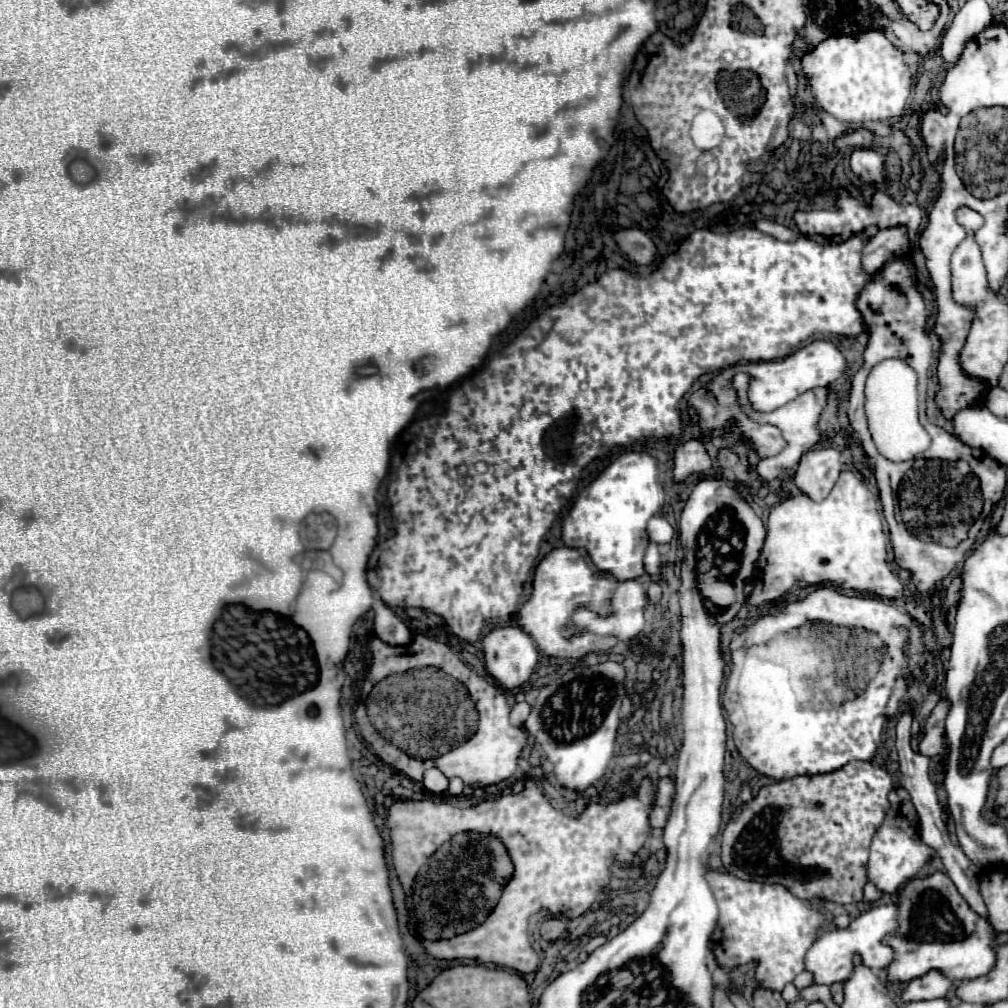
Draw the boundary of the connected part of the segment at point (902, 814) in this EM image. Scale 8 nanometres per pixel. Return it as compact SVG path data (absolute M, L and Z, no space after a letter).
M897 785L889 793L889 811L885 813L885 823L875 831L871 843L871 857L869 857L869 879L883 891L883 893L899 893L905 883L915 879L923 865L933 857L933 847L929 847L921 839L921 825L919 815L909 799L909 793Z

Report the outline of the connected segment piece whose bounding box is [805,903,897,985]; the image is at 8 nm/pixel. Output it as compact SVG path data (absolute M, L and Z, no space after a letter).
M877 905L869 911L861 913L847 929L831 929L823 937L819 937L805 955L805 967L815 975L815 983L833 985L835 981L843 981L853 973L853 959L859 957L861 963L873 971L887 967L893 961L893 947L885 945L883 939L887 935L897 935L897 905Z

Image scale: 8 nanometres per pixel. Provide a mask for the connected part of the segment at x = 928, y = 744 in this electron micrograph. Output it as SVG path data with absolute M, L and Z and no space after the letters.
M941 699L925 723L925 735L919 745L919 753L927 757L947 755L949 743L945 741L945 717L949 713L949 701Z

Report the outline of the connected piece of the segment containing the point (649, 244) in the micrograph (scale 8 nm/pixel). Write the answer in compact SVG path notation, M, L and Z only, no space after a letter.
M621 229L615 233L615 241L639 265L651 265L657 259L655 243L639 229Z

